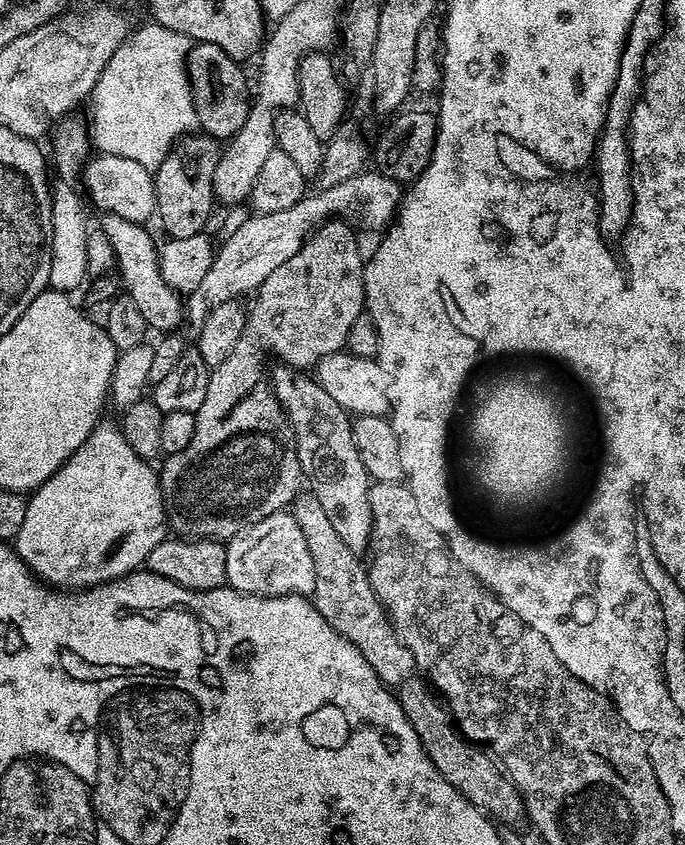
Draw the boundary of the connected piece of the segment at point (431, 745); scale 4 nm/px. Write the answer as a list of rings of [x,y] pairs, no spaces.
[[[413,674],[398,685],[398,699],[430,762],[438,770],[438,774],[442,774],[442,778],[450,782],[450,786],[457,788],[474,807],[501,825],[516,826],[520,819],[525,819],[524,800],[508,781],[499,763],[481,745],[460,735],[448,715],[447,707],[437,699],[433,689],[419,675]]]

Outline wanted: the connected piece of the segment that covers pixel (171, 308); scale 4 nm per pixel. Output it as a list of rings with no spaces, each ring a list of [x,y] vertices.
[[[107,214],[99,218],[101,219],[98,224],[99,231],[104,232],[106,238],[110,238],[110,246],[114,246],[115,271],[118,273],[119,283],[126,295],[134,298],[134,303],[138,306],[142,318],[146,318],[149,329],[156,331],[157,328],[157,333],[160,334],[168,334],[179,329],[176,327],[180,323],[183,325],[186,320],[186,304],[181,293],[175,292],[166,282],[166,278],[162,278],[158,244],[157,241],[152,241],[147,227]]]

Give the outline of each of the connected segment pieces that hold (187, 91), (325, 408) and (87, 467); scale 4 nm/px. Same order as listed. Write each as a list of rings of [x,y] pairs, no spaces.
[[[155,22],[145,28],[129,31],[128,37],[114,50],[114,58],[106,62],[106,70],[98,78],[90,97],[92,120],[90,140],[97,153],[118,158],[131,158],[138,166],[155,170],[166,158],[177,140],[197,127],[196,111],[192,101],[192,82],[188,79],[188,51],[193,41],[178,30],[170,30]]]
[[[277,363],[276,369],[270,372],[270,387],[272,393],[276,395],[276,401],[283,406],[284,415],[288,418],[288,425],[292,428],[292,437],[296,443],[296,453],[300,463],[300,475],[310,487],[311,495],[318,498],[318,503],[322,510],[326,510],[326,515],[330,517],[330,523],[334,530],[342,537],[342,542],[350,546],[350,550],[360,554],[369,547],[372,538],[372,507],[368,490],[370,487],[370,477],[366,466],[362,466],[362,458],[358,454],[358,448],[354,446],[352,437],[352,420],[349,413],[344,411],[326,390],[322,390],[320,383],[314,379],[307,371],[299,368],[289,368],[288,365]]]
[[[107,422],[101,423],[86,438],[86,442],[82,442],[82,446],[78,446],[78,450],[74,450],[72,457],[41,488],[35,489],[27,497],[26,519],[22,521],[22,530],[18,530],[14,541],[16,555],[22,558],[22,562],[32,571],[32,575],[37,580],[56,590],[92,588],[96,584],[105,584],[107,580],[116,580],[120,576],[128,575],[129,572],[137,571],[147,561],[150,550],[154,550],[154,546],[158,546],[158,542],[162,542],[166,538],[164,496],[160,493],[160,477],[157,469],[152,467],[153,465],[149,461],[143,460],[141,456],[134,454],[134,450],[130,450],[124,433],[120,431],[119,427],[112,425],[111,428]]]

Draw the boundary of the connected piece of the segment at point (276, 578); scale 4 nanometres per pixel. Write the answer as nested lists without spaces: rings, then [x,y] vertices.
[[[291,511],[275,512],[240,529],[224,549],[227,587],[251,596],[306,596],[314,590],[314,562]]]

